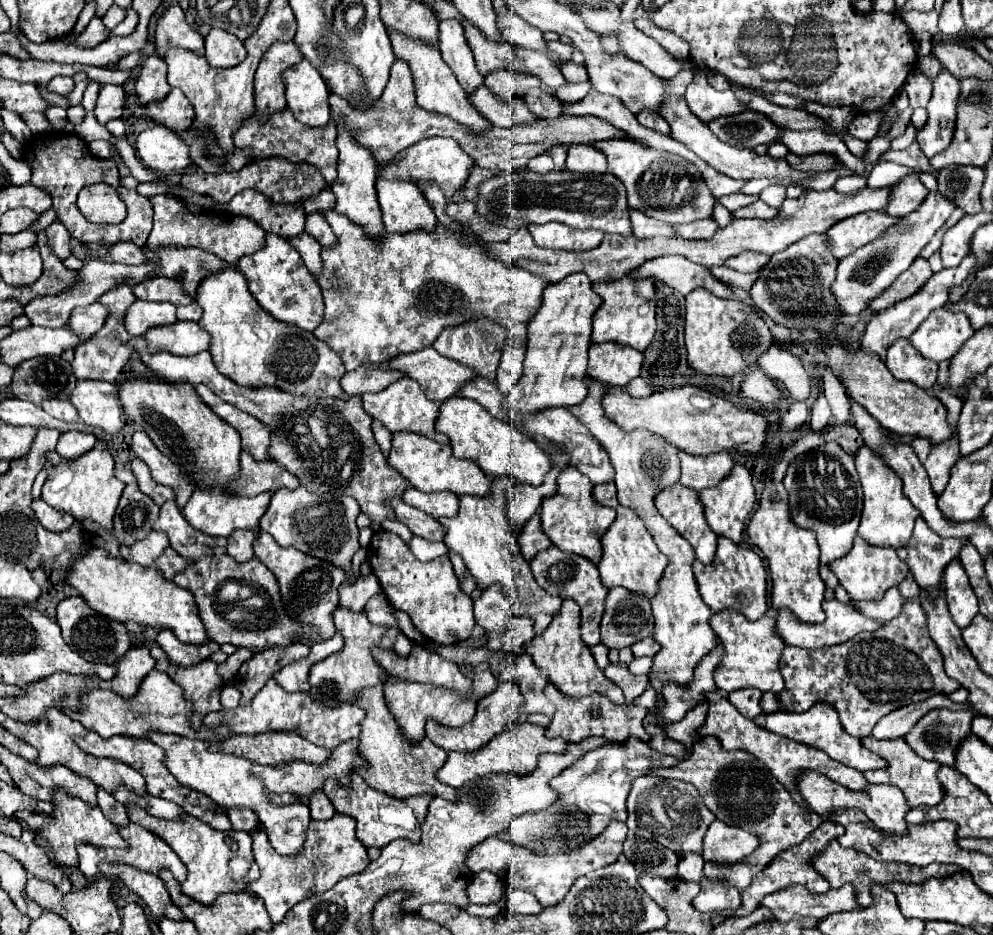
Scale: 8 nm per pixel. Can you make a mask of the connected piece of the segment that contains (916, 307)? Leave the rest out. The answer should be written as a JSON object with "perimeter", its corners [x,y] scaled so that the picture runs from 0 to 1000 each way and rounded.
{"perimeter":[[[971,276],[967,284],[963,287],[953,287],[945,293],[939,295],[939,299],[935,299],[935,306],[931,306],[922,317],[908,321],[906,325],[900,325],[898,329],[886,334],[884,338],[880,338],[870,353],[870,364],[868,364],[868,372],[872,376],[884,379],[890,385],[890,376],[894,372],[894,368],[906,359],[918,359],[918,355],[935,340],[935,336],[947,327],[951,327],[951,321],[955,319],[955,308],[959,308],[959,304],[967,304],[967,299],[971,299],[971,295],[975,295],[975,287],[979,287],[979,282],[983,282],[983,278],[975,278]]]}

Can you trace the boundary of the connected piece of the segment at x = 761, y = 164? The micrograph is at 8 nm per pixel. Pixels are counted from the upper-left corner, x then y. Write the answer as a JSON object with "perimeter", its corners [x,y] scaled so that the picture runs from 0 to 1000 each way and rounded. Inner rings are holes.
{"perimeter":[[[683,107],[683,111],[673,111],[673,116],[669,116],[669,128],[675,133],[679,150],[691,154],[701,167],[705,167],[709,173],[713,173],[719,182],[723,182],[735,190],[757,193],[757,190],[769,190],[769,188],[771,190],[783,190],[785,188],[785,190],[796,190],[800,195],[806,195],[810,190],[818,190],[816,186],[798,182],[790,169],[783,171],[783,169],[777,169],[773,165],[761,165],[755,158],[737,158],[737,156],[725,152],[707,128],[701,128],[701,124],[697,124],[697,120],[689,107]]]}

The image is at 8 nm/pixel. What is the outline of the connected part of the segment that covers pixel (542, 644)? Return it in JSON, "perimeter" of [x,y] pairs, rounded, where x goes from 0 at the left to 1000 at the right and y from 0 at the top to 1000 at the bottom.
{"perimeter":[[[568,642],[564,652],[556,659],[554,670],[544,680],[540,680],[536,684],[536,689],[532,689],[530,697],[536,702],[536,706],[542,714],[548,714],[552,719],[554,729],[560,732],[560,736],[564,736],[564,740],[568,740],[576,749],[578,747],[582,749],[596,740],[604,740],[604,742],[612,744],[616,751],[628,753],[626,738],[616,727],[612,727],[608,723],[608,719],[600,712],[600,706],[594,699],[594,693],[588,689],[588,684],[584,680],[584,650],[580,644]]]}

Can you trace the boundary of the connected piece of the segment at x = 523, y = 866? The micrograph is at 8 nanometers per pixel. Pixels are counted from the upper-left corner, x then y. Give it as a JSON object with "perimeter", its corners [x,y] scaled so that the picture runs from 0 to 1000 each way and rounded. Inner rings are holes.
{"perimeter":[[[618,877],[600,896],[596,896],[588,903],[582,903],[580,907],[568,909],[564,913],[540,911],[532,905],[510,901],[499,892],[499,894],[489,896],[487,901],[479,904],[471,911],[469,925],[476,934],[491,930],[491,933],[499,935],[508,945],[538,956],[548,971],[550,969],[560,969],[562,963],[566,963],[572,956],[572,952],[574,952],[574,948],[578,945],[580,939],[592,935],[594,930],[608,928],[608,926],[620,922],[620,918],[626,913],[626,901],[630,896],[630,890],[632,890],[630,879],[620,879]]]}

